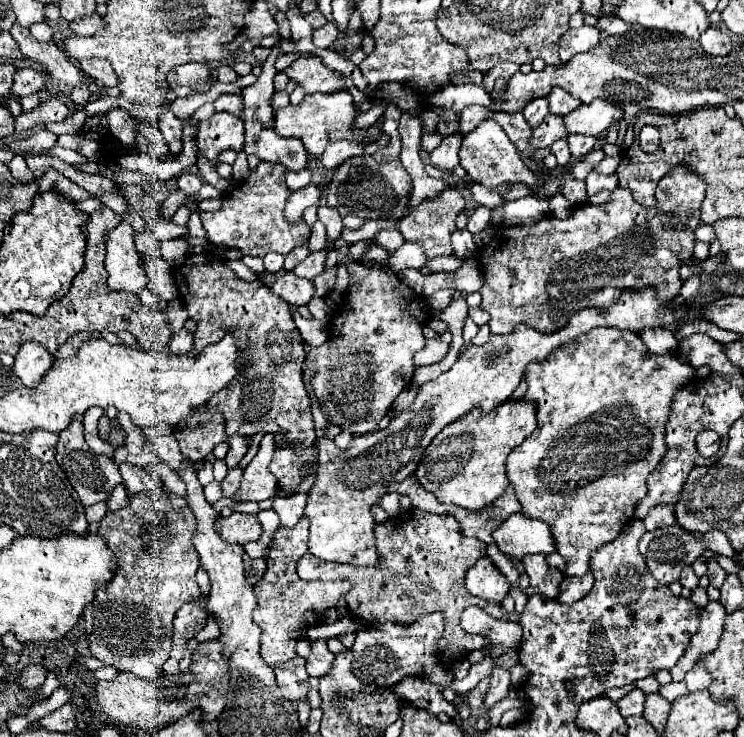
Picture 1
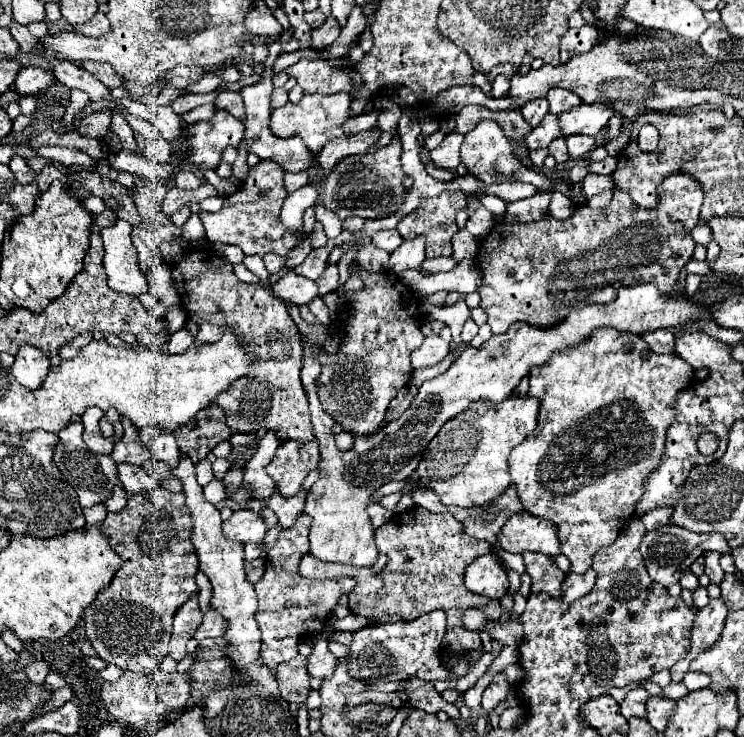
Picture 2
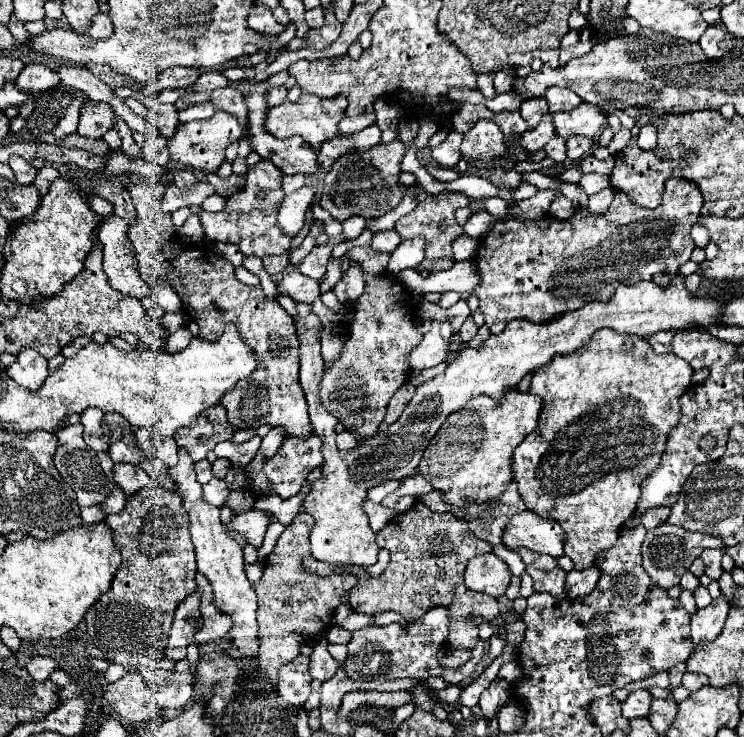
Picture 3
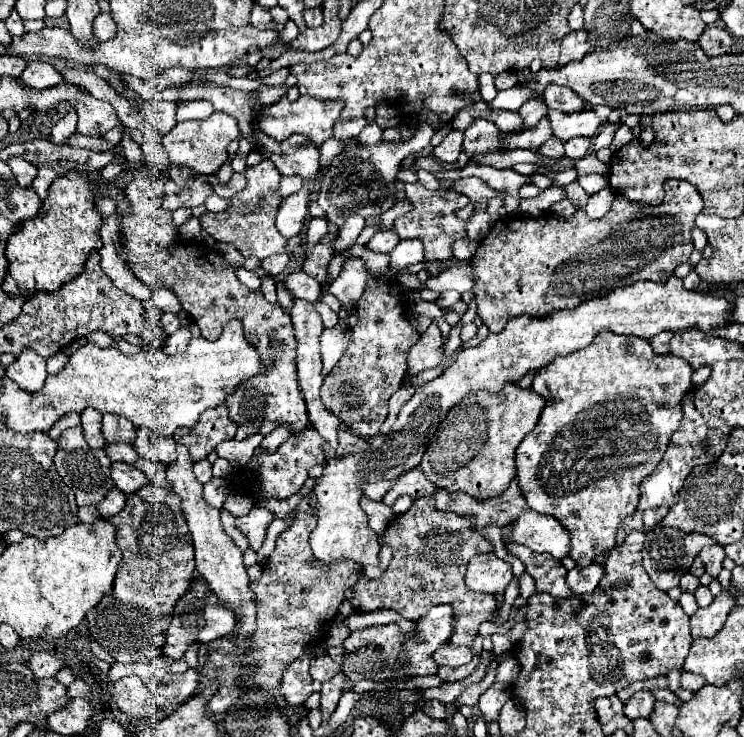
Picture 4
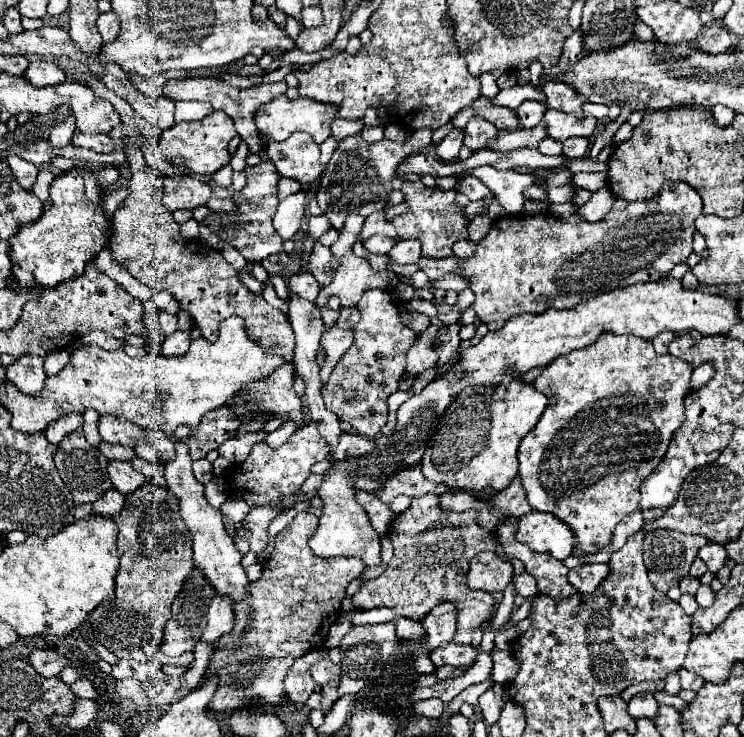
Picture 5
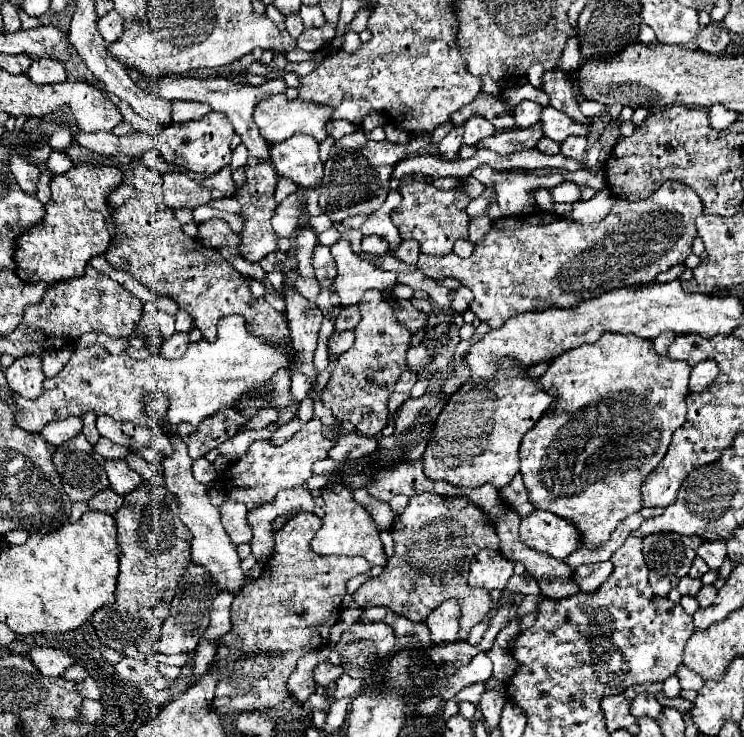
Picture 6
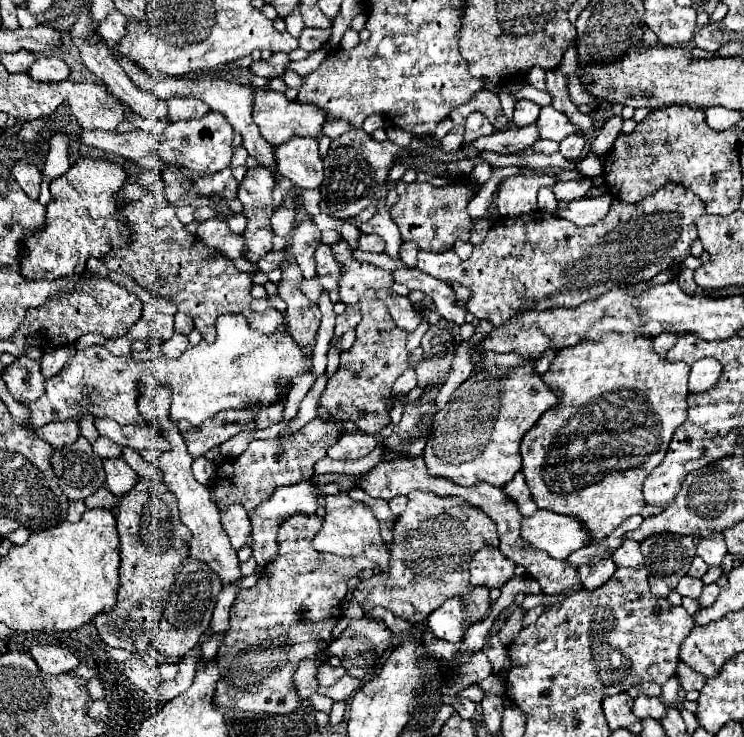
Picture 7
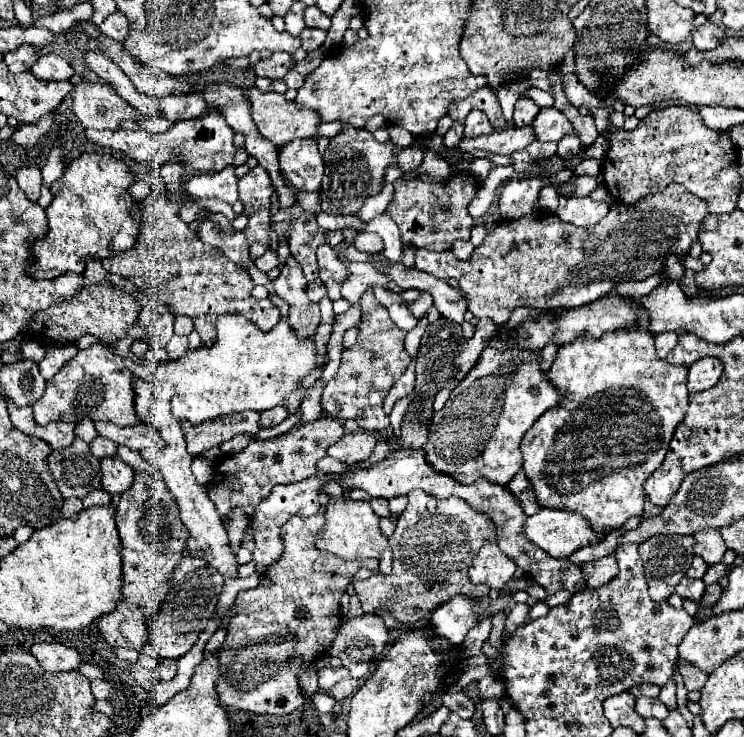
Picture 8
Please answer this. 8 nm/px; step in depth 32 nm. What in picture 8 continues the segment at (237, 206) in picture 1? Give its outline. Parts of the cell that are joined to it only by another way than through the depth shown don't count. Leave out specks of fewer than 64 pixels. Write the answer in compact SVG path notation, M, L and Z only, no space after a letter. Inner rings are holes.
M256 166L238 180L240 202L244 202L244 214L248 216L246 240L250 246L250 258L256 260L270 248L270 198L272 184L266 170Z

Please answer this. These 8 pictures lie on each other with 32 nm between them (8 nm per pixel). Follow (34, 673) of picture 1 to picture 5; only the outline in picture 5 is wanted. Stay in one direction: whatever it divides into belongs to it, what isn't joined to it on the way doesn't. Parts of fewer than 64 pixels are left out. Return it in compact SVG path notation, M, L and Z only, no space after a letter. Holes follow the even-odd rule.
M34 650L30 656L30 664L40 676L60 676L60 672L70 664L66 656L58 654L56 650Z

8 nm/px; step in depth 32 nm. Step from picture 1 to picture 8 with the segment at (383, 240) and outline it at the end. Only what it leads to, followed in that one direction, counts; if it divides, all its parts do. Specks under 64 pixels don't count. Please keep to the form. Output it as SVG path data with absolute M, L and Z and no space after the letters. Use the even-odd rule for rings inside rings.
M358 232L358 236L354 238L354 246L362 252L376 254L376 252L382 252L382 238L372 232Z

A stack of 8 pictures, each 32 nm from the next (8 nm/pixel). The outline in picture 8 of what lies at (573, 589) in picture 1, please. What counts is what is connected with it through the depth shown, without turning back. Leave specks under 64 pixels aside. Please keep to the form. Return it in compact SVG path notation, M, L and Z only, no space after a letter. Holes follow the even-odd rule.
M610 554L596 562L582 564L582 570L586 572L586 586L598 588L598 586L608 584L618 574L618 562L616 562L616 556Z

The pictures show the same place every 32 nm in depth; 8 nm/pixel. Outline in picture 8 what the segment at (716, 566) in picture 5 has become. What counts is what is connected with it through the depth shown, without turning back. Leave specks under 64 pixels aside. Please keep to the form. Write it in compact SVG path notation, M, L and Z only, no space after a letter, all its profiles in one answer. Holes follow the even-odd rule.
M700 530L694 532L694 554L700 556L706 564L716 564L726 552L726 544L718 530Z

